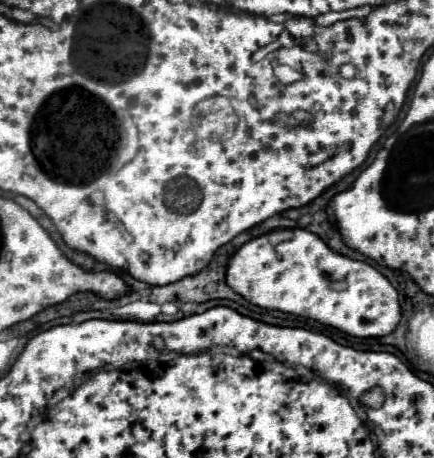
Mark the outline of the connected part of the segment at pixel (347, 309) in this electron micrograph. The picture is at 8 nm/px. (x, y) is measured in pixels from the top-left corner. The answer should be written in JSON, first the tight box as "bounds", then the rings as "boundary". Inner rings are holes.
{"bounds":[225,228,401,338],"boundary":[[[303,228],[273,230],[245,242],[231,256],[225,282],[251,304],[313,318],[359,338],[385,336],[401,320],[397,290],[381,272],[333,252],[317,234]],[[343,280],[345,286],[333,286]]]}

